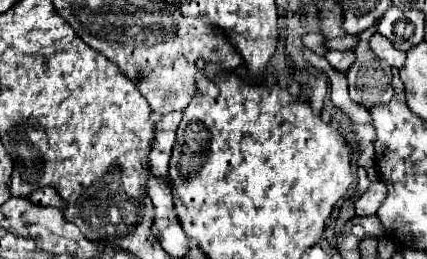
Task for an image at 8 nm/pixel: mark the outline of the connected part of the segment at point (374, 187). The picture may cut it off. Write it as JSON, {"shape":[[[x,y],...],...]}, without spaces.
{"shape":[[[382,180],[372,182],[368,186],[368,190],[356,202],[356,216],[376,214],[378,206],[384,202],[384,198],[386,198],[386,186],[384,186],[384,182]]]}

